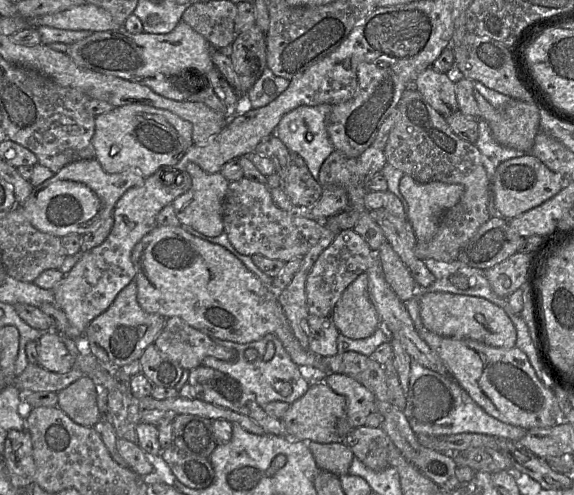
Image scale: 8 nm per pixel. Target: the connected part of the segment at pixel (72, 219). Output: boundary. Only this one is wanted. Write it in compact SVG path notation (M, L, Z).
M96 158L75 161L34 188L22 204L22 210L31 224L41 232L60 238L70 234L85 235L112 217L118 200L129 189L140 187L144 182L145 177L136 171L107 173Z

